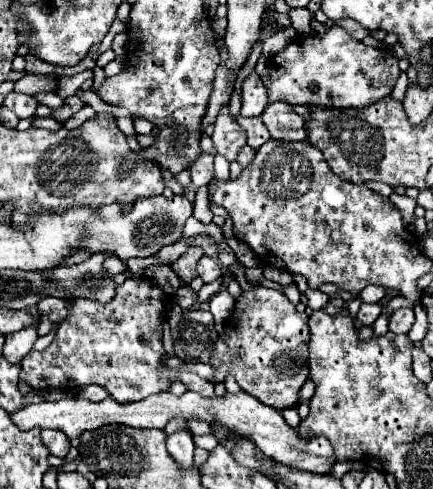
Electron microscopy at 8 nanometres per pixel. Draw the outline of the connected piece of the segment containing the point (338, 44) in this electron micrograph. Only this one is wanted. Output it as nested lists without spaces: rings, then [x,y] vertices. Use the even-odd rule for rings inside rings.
[[[333,25],[325,31],[325,35],[296,36],[281,53],[271,57],[269,77],[271,83],[267,87],[269,101],[285,101],[291,105],[319,105],[319,107],[367,107],[383,97],[387,97],[400,75],[399,60],[389,49],[369,47],[357,39],[353,39],[345,29]]]

